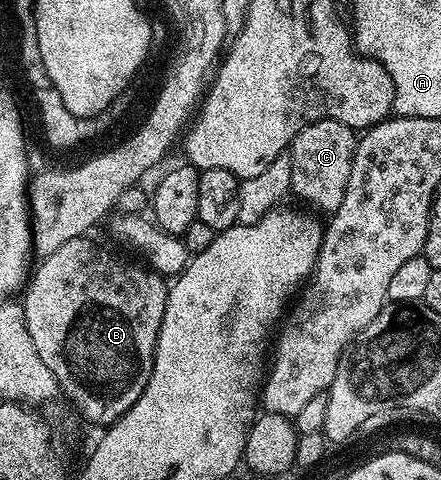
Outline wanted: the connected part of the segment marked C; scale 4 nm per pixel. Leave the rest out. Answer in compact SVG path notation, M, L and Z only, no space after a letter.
M318 119L306 123L293 137L289 148L291 157L291 189L290 194L304 199L308 208L316 212L330 213L341 205L345 197L345 185L349 185L349 169L353 169L356 128L341 121Z

